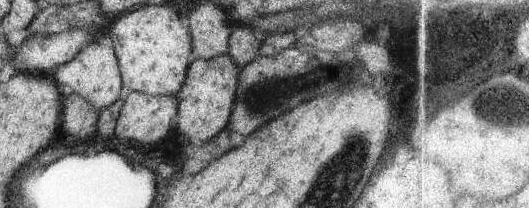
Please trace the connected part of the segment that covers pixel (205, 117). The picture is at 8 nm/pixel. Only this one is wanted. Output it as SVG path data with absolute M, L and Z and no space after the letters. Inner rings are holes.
M229 53L208 60L196 58L190 63L184 86L176 95L180 97L178 129L181 133L196 140L196 143L204 143L227 128L237 97L240 71Z

